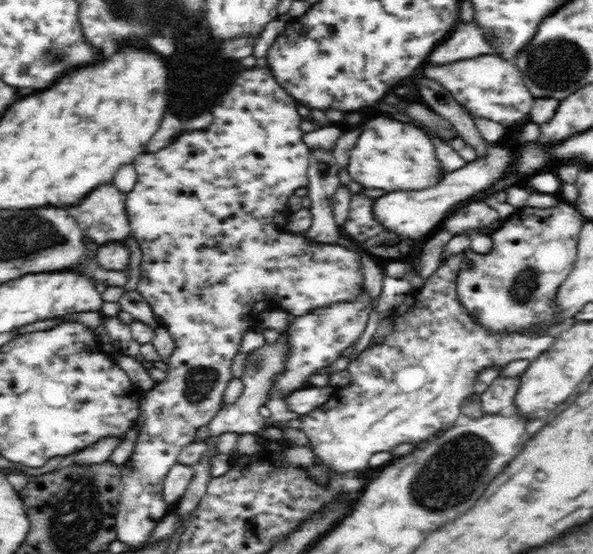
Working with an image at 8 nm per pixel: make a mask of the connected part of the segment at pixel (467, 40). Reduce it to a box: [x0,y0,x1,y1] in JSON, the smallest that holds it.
[430,20,490,65]

